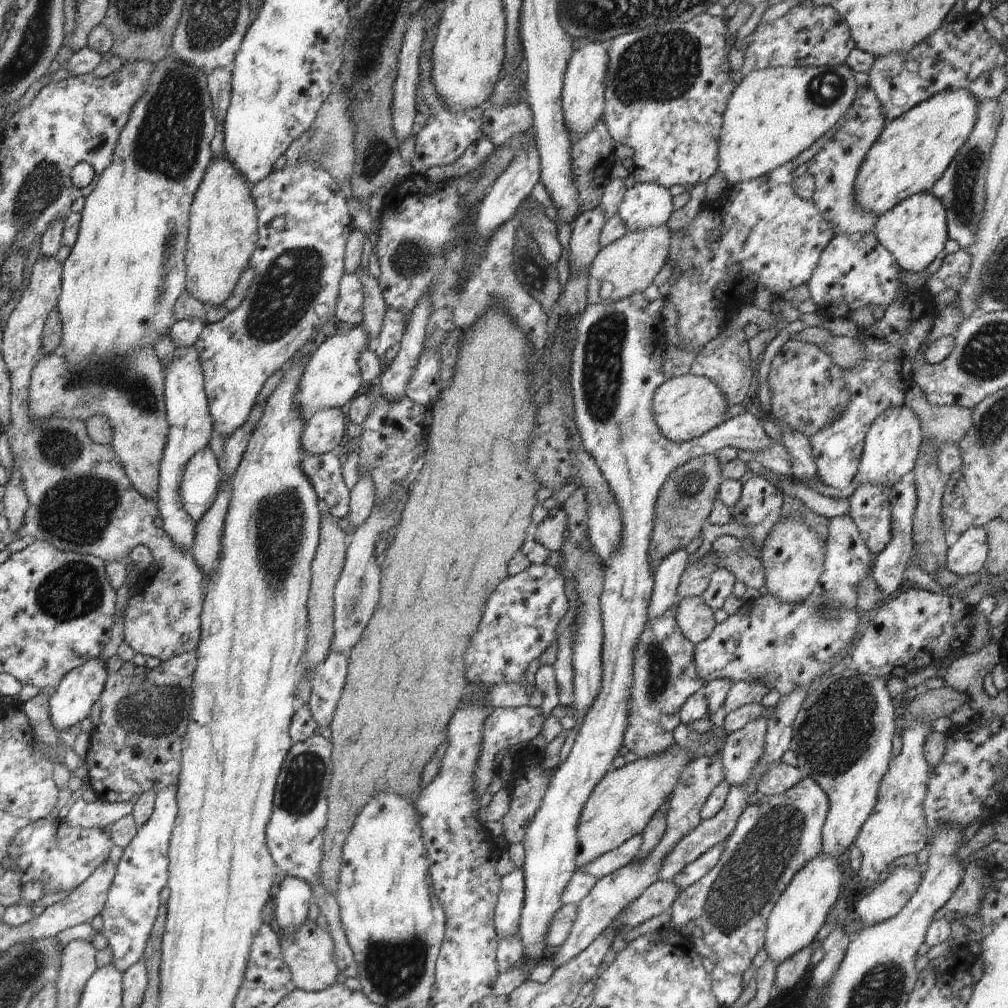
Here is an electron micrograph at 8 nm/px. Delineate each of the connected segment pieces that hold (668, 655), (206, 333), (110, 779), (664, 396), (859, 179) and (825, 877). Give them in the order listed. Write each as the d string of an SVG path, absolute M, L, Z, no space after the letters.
M676 606L670 607L660 618L652 621L648 619L634 651L633 685L629 696L629 723L624 731L623 746L626 746L630 752L634 752L639 759L662 755L675 744L673 732L681 723L680 709L689 696L700 691L704 686L703 679L699 677L693 664L695 645L684 638L682 631L678 628L675 608Z
M308 160L300 165L294 164L290 167L285 166L283 169L275 169L264 180L251 187L251 195L257 208L257 234L259 239L256 241L256 248L249 260L249 265L255 270L255 275L250 283L250 288L248 288L247 297L244 298L239 307L229 311L222 321L206 324L200 333L200 338L194 343L203 370L203 387L208 399L208 408L213 420L213 428L226 440L248 420L255 405L254 402L256 402L256 398L258 398L258 394L260 394L260 390L264 386L264 382L274 372L278 372L288 360L294 359L301 353L304 344L308 341L313 341L318 330L333 316L336 316L335 304L336 300L338 300L340 278L345 273L344 252L346 242L354 229L353 220L346 205L346 199L340 190L340 184L326 169L323 169L316 162Z
M190 651L161 662L155 669L147 669L144 674L126 677L116 671L107 676L98 700L101 704L100 722L89 732L90 748L84 758L89 770L88 785L98 799L117 803L148 791L158 794L163 788L176 788L181 769L181 744L192 710L191 684L196 663L197 654Z
M687 375L668 377L654 393L651 411L654 422L668 440L675 443L683 443L694 440L706 434L711 428L726 421L727 400L719 386L709 378L700 375Z
M966 89L944 91L901 114L896 120L886 122L879 139L872 144L858 169L854 186L857 205L879 217L912 195L930 192L970 136L976 122L977 104L977 98Z
M821 852L794 875L788 888L780 895L767 920L764 946L769 959L777 965L813 945L830 908L840 896L842 873L838 865L835 858Z

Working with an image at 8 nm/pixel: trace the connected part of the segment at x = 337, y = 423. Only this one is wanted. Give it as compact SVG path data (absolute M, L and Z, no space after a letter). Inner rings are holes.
M324 409L306 422L300 437L303 452L323 455L334 452L346 433L347 418L340 409Z

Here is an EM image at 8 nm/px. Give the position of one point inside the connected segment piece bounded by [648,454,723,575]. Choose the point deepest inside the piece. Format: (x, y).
(685, 501)

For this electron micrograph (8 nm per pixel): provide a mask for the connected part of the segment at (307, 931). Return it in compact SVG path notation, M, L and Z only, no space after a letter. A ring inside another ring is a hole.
M308 918L297 928L294 935L288 937L283 934L281 929L277 929L276 926L274 928L280 940L282 958L292 973L292 980L296 989L318 992L338 984L336 976L338 976L339 968L334 958L333 940L330 938L327 929L321 929Z

